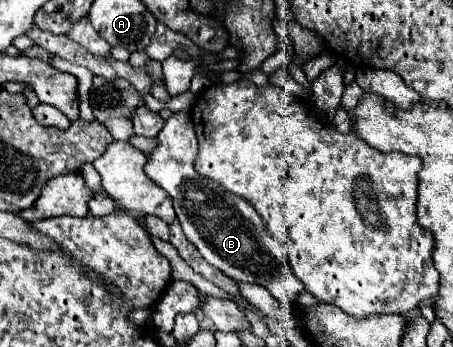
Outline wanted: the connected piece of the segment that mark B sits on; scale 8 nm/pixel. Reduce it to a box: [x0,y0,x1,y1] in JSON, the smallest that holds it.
[145,111,305,309]

